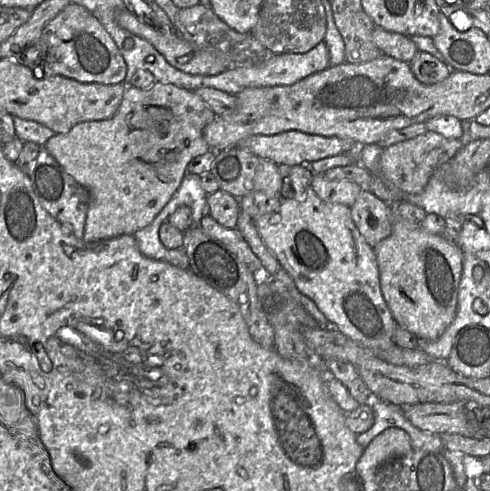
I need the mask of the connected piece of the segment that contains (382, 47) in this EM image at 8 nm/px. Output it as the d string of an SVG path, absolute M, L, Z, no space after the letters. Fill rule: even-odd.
M375 27L372 33L375 46L387 56L409 63L418 48L408 36Z

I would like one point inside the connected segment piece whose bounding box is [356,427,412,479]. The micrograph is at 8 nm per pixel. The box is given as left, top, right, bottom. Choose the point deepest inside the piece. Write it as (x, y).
(393, 442)

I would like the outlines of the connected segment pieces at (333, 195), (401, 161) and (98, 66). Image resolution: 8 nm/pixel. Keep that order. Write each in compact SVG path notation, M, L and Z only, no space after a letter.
M315 174L311 187L320 199L331 204L352 207L363 188L348 179L330 180L322 174Z
M427 131L413 139L385 147L379 161L381 177L406 194L421 193L437 168L451 159L463 146L461 139L446 138L439 133Z
M71 3L50 20L43 28L39 40L38 61L30 69L40 72L40 77L64 76L81 83L100 83L106 85L125 82L127 65L119 52L113 38L109 35L99 20L84 6Z

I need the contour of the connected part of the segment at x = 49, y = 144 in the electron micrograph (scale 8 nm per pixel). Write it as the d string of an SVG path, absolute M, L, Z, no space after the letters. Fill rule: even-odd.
M157 82L146 89L127 84L121 103L111 118L81 122L67 133L49 138L43 148L89 194L82 240L96 242L133 235L150 225L179 188L190 161L210 150L203 130L215 118L214 112L194 91Z

